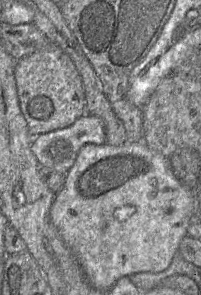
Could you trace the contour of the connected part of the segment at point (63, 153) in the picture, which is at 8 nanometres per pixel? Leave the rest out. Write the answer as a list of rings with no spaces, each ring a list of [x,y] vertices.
[[[85,114],[71,126],[39,135],[31,143],[31,151],[41,166],[66,175],[77,158],[79,150],[86,144],[106,144],[106,131],[101,118]]]

